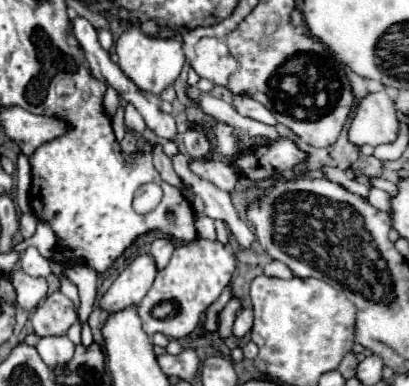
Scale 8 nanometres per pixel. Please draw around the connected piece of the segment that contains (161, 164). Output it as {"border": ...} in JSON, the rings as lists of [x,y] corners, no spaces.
{"border":[[[156,146],[156,148],[152,150],[152,154],[154,154],[154,166],[156,166],[156,170],[160,172],[162,180],[164,180],[164,182],[168,182],[168,184],[172,184],[172,186],[174,186],[174,188],[178,188],[180,192],[184,192],[184,184],[180,182],[178,174],[174,172],[170,158],[162,152],[162,146]]]}

